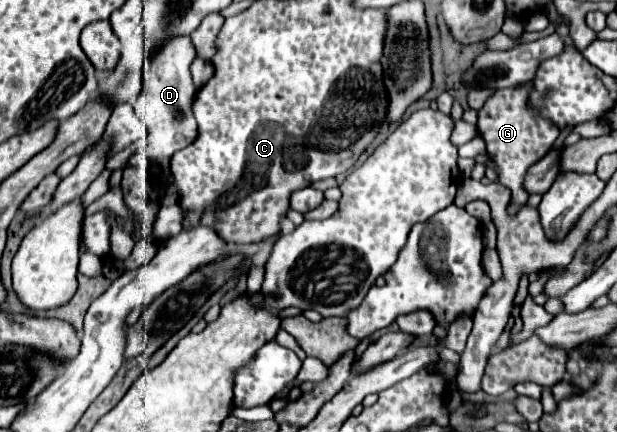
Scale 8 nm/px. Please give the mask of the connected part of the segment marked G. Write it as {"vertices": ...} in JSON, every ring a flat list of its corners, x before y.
{"vertices":[[530,82,522,84,520,88,496,90,478,110,478,134,486,140,488,156,500,168,500,182,512,192,512,204,508,206,508,214,516,214,518,208,522,208,524,202,528,200,528,194,522,188,524,174,534,162,538,162,552,148,554,140,560,134,560,130,550,120,540,118,534,110,526,106,528,92]]}

